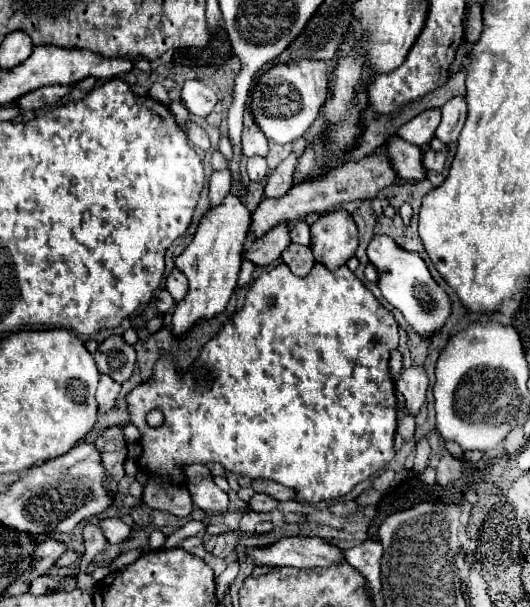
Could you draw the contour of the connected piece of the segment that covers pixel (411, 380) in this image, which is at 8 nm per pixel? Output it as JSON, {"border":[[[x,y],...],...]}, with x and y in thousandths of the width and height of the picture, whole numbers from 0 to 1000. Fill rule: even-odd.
{"border":[[[800,603],[758,606],[755,629],[747,629],[747,643],[766,656],[770,679],[789,682],[789,675],[804,662],[804,643],[808,643],[808,616]]]}

